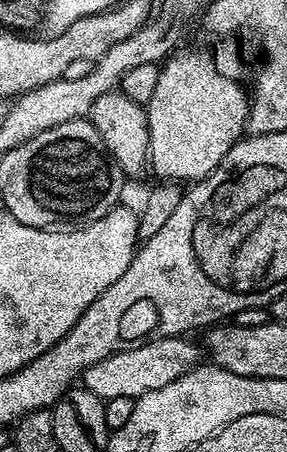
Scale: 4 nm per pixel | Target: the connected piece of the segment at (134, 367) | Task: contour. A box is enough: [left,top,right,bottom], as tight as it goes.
[82,337,199,401]

